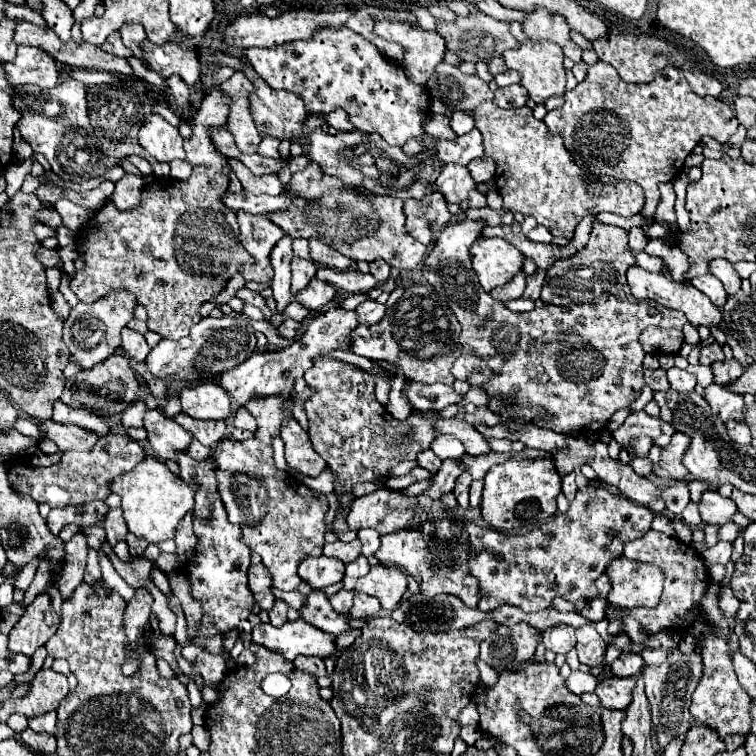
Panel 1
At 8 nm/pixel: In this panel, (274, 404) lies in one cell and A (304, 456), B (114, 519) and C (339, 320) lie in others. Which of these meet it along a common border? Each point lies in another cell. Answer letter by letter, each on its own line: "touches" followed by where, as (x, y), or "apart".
A: touches (281, 420)
B: apart
C: touches (269, 396)

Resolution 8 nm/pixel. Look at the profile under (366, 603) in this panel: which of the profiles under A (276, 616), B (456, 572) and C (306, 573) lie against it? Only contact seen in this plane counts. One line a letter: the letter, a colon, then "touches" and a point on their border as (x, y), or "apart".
A: apart
B: apart
C: apart

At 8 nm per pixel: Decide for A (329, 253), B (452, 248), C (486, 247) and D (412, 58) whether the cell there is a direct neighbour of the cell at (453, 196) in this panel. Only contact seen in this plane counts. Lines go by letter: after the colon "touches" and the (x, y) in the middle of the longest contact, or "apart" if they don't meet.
A: apart
B: apart
C: apart
D: apart

